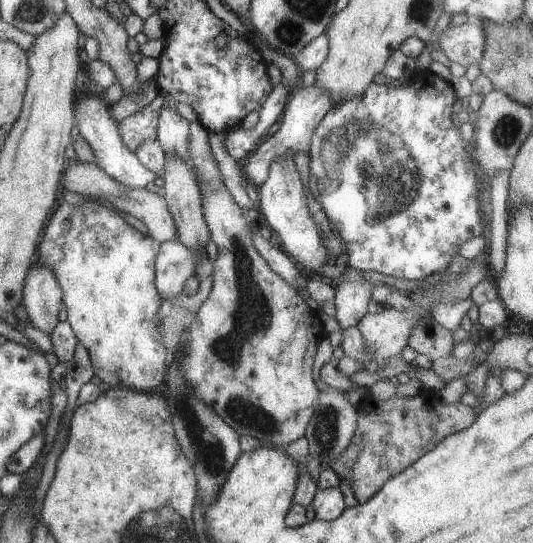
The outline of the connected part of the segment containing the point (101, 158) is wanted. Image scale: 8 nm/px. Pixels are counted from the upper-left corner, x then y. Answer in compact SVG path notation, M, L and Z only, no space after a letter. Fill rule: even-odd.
M91 91L79 96L74 102L73 108L75 125L79 129L80 136L86 139L92 147L94 155L96 155L95 164L102 167L110 177L120 181L120 185L124 185L124 187L132 187L132 189L151 187L152 182L159 176L144 167L135 152L130 151L129 147L126 147L126 143L122 141L122 135L118 131L120 123L110 115L111 105L108 104L104 93Z

